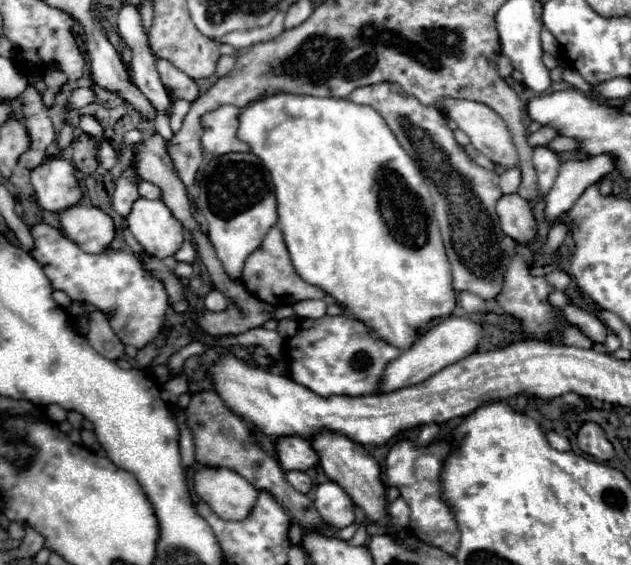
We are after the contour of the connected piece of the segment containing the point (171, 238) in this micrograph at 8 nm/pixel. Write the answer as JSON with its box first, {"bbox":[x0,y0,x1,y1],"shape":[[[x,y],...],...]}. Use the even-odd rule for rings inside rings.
{"bbox":[126,198,184,258],"shape":[[[138,198],[126,216],[128,228],[142,248],[158,258],[174,256],[184,242],[184,228],[162,200]]]}

